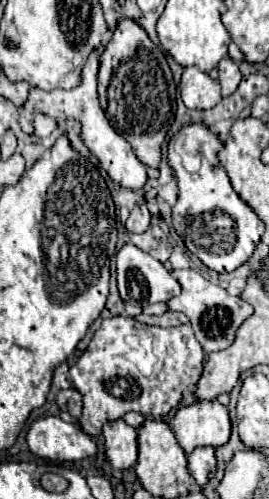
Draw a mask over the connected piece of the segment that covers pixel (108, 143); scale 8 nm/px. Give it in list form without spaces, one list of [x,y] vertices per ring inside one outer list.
[[[91,54],[91,58],[87,60],[87,66],[83,68],[83,82],[77,88],[71,90],[39,90],[39,88],[31,88],[29,100],[27,104],[31,106],[31,110],[39,110],[43,114],[49,114],[57,120],[65,120],[65,118],[77,118],[81,122],[83,128],[83,142],[85,146],[99,158],[99,164],[103,166],[103,170],[107,170],[107,174],[111,176],[113,182],[117,182],[123,188],[129,190],[139,190],[145,186],[147,182],[147,166],[141,164],[133,152],[133,148],[129,146],[129,142],[125,138],[121,138],[113,126],[109,124],[103,108],[99,106],[99,98],[97,98],[97,68],[99,68],[99,58],[97,54]]]

